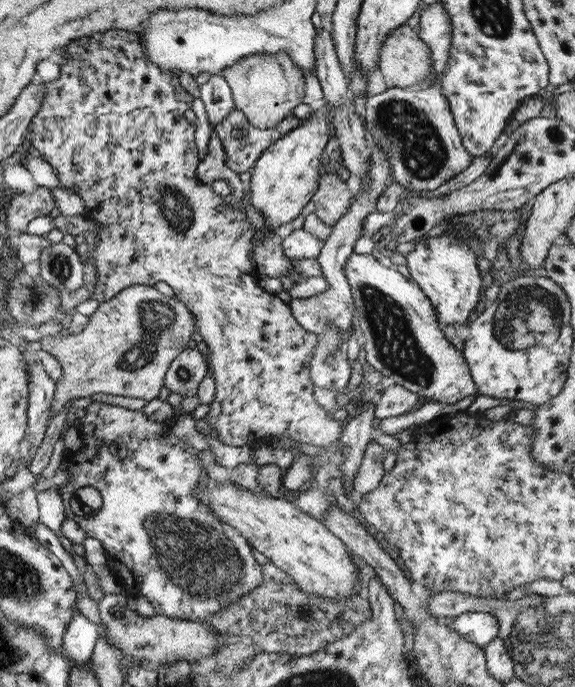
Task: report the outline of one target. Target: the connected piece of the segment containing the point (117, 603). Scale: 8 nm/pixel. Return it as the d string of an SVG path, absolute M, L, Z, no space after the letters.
M123 592L103 595L97 602L100 616L101 633L123 656L135 657L145 666L157 668L165 663L175 661L196 662L197 657L212 658L214 650L223 645L229 638L223 638L210 629L208 624L185 620L181 618L167 618L162 614L153 617L143 617L130 610L125 605Z

